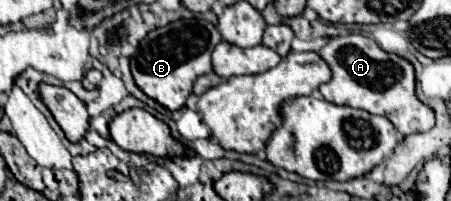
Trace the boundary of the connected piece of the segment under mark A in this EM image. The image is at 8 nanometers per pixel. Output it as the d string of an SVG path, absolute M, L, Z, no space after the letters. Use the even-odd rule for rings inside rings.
M361 34L337 36L331 38L317 54L327 62L333 74L327 84L319 86L319 92L327 102L385 116L403 136L427 132L435 124L431 108L427 108L415 96L413 66L407 60L381 50L371 38L365 38Z

